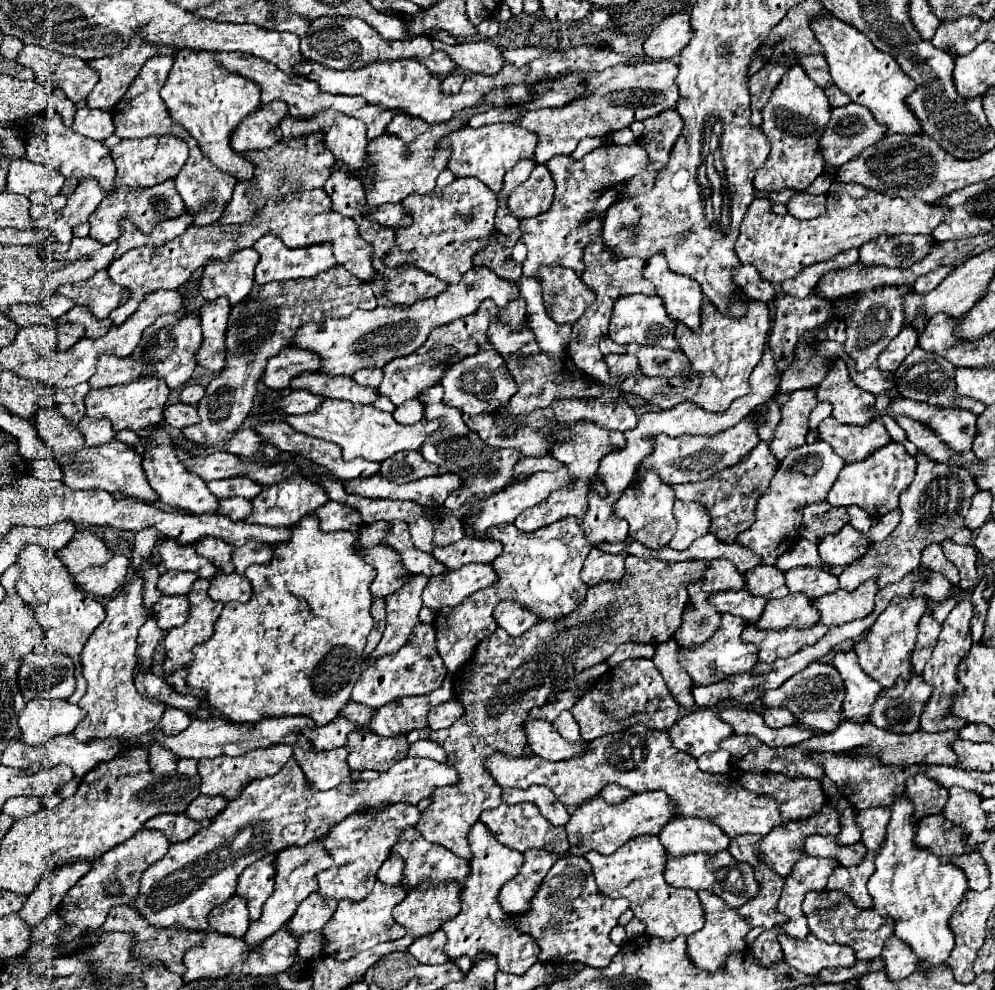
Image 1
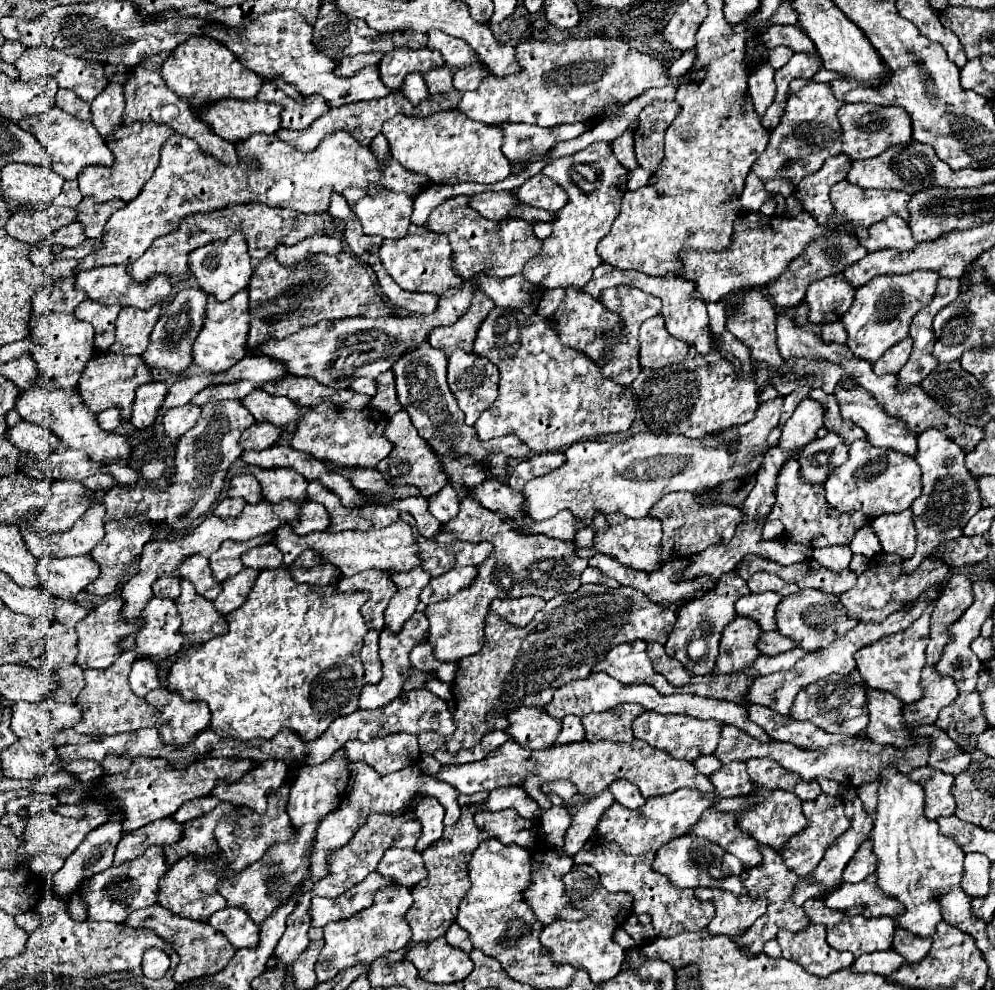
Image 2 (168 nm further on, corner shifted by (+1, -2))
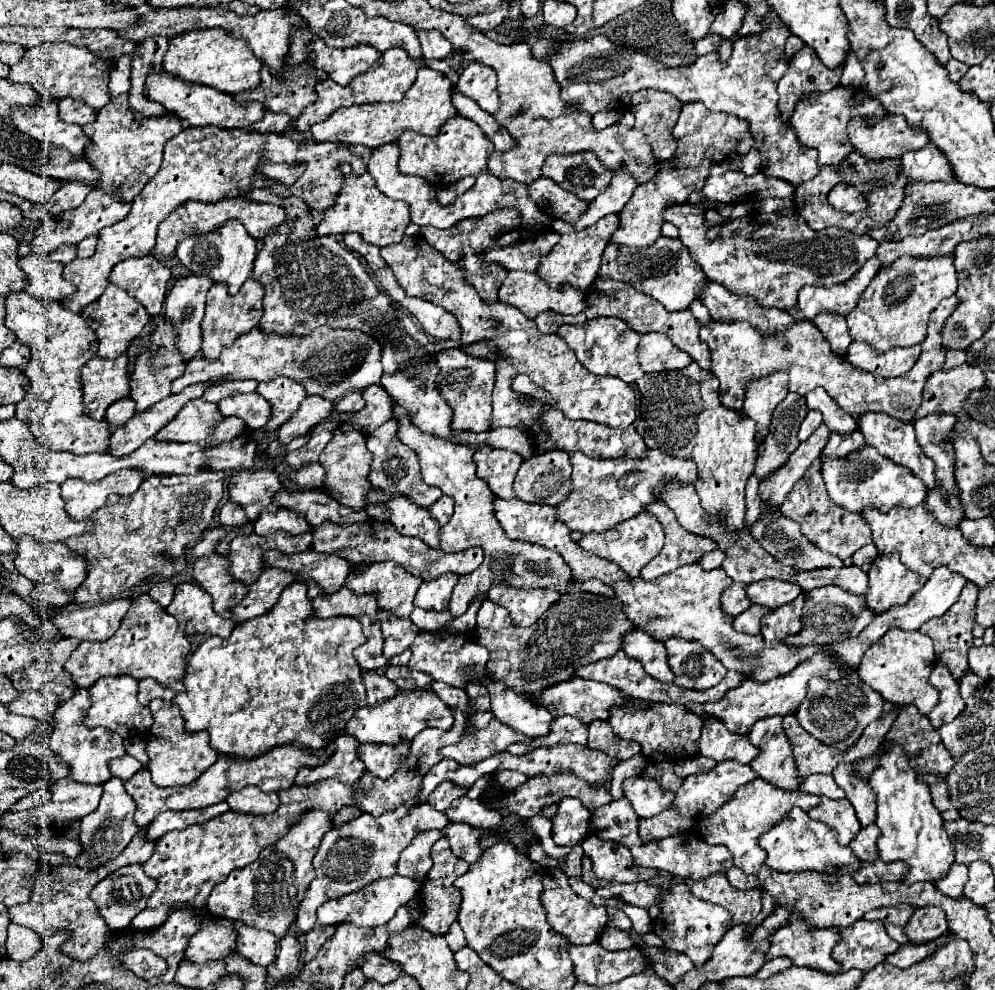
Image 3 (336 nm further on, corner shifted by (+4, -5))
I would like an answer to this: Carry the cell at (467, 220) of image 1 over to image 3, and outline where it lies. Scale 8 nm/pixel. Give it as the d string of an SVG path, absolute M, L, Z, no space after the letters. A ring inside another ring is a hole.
M422 235L404 237L400 243L386 245L380 249L380 255L394 271L398 285L408 295L440 305L458 319L464 343L462 349L480 339L492 341L500 347L502 361L496 361L492 429L520 427L530 433L530 439L536 439L538 425L534 415L546 411L546 405L534 397L526 397L526 401L522 401L520 393L512 391L512 379L520 373L530 375L536 385L544 387L568 419L586 419L620 429L630 427L636 421L636 391L632 385L618 377L598 377L588 369L582 369L582 363L574 357L574 351L566 345L566 341L562 341L562 337L540 333L536 323L522 315L516 307L508 303L484 303L476 289L466 283L464 271L430 247Z

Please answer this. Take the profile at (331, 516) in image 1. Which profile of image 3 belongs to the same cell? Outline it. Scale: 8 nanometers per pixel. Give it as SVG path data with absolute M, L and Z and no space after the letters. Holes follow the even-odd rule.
M268 505L254 521L254 533L262 537L268 537L270 533L280 529L292 535L298 535L298 533L306 533L306 529L312 529L312 527L306 521L306 517L302 517L302 513L282 505Z

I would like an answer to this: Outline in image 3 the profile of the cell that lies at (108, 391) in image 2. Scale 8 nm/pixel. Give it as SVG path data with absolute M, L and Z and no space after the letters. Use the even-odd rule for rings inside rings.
M92 357L80 371L82 383L82 403L84 413L96 421L106 417L106 409L130 393L128 379L128 357L102 359Z

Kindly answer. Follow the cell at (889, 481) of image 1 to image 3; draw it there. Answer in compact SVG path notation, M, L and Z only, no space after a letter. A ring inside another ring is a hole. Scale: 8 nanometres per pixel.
M864 445L862 449L850 453L848 457L840 457L840 459L822 457L820 461L822 461L822 475L828 495L836 505L842 505L844 509L860 511L866 505L874 503L878 509L886 513L892 507L914 507L922 503L928 495L926 485L922 485L922 481L918 481L918 477L914 477L910 469L890 461L870 445Z

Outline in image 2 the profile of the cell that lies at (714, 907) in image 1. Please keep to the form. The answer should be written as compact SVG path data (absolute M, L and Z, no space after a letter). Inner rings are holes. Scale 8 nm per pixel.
M697 888L695 896L699 900L709 900L715 906L713 922L709 922L707 926L707 932L711 936L725 934L731 940L737 940L761 914L765 914L765 900L751 900L749 896L733 896L725 890L713 888Z

